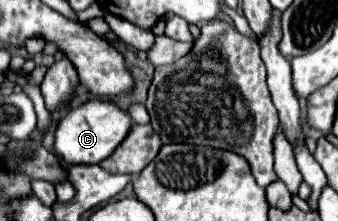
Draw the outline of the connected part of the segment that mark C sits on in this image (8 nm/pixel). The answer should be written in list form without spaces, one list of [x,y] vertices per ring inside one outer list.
[[[87,100],[85,104],[79,104],[71,108],[59,122],[59,128],[55,132],[55,152],[67,162],[67,164],[99,164],[111,152],[125,140],[133,126],[133,120],[127,112],[123,112],[115,102],[111,100]]]

